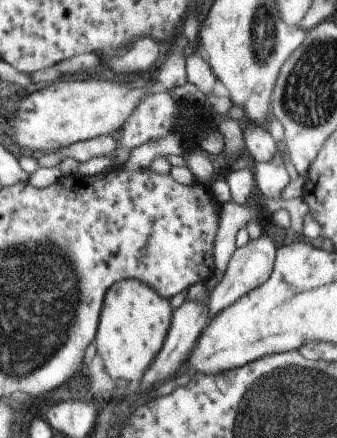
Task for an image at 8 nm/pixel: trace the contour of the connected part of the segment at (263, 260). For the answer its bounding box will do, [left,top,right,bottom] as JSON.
[209,234,276,321]

